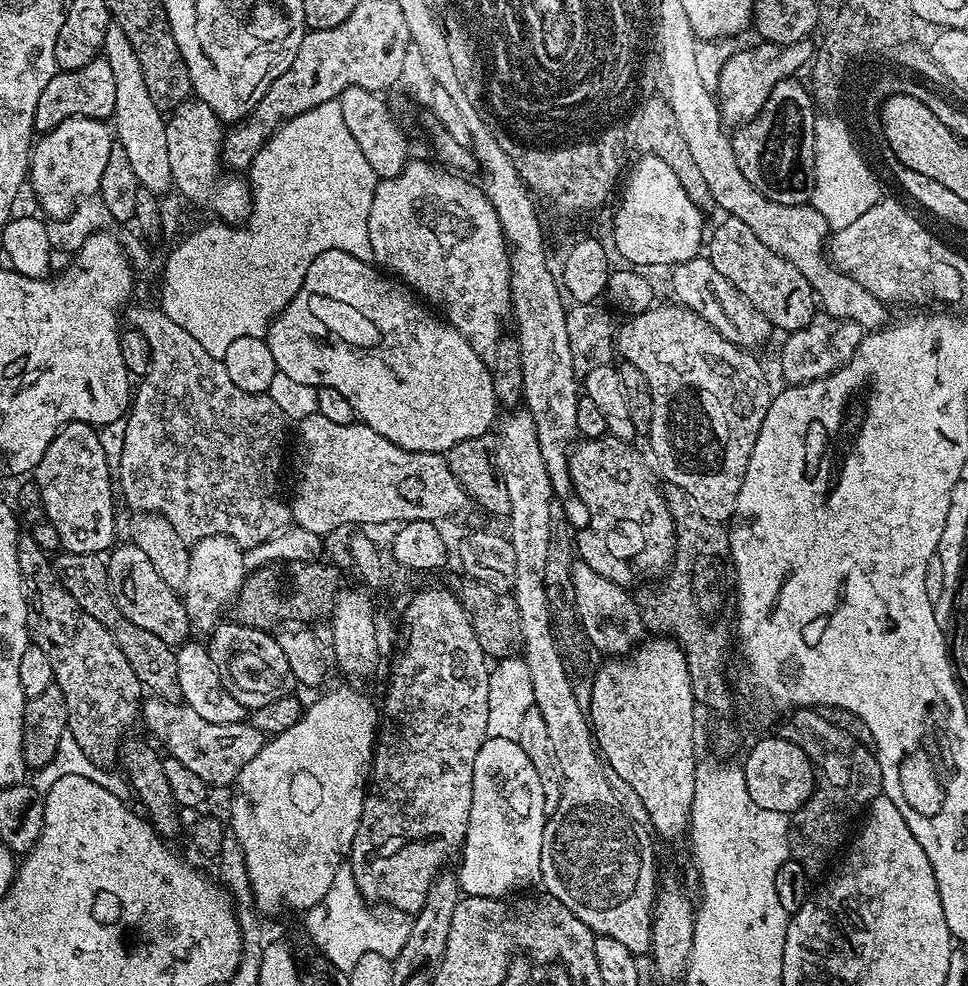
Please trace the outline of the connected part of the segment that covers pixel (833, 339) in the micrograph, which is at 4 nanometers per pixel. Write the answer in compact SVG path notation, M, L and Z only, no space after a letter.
M827 314L817 315L802 330L787 333L783 337L784 345L780 348L780 372L785 380L783 383L788 386L809 384L824 376L831 376L846 362L850 362L865 335L865 328L853 320L838 320Z

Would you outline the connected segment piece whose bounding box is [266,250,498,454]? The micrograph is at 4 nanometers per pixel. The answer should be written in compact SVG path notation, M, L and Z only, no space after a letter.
M326 250L326 254L318 254L318 258L310 262L310 270L306 270L306 278L298 294L294 294L292 301L273 318L266 339L270 346L270 354L274 354L277 372L286 374L297 382L305 383L306 386L338 390L350 401L350 406L354 406L359 423L370 426L370 430L378 430L382 438L390 438L390 442L394 442L394 446L402 446L402 450L447 454L458 442L466 442L466 438L483 436L491 429L488 428L491 424L493 427L497 423L498 401L494 394L492 369L474 351L470 342L466 342L466 338L462 338L458 330L454 330L447 320L437 315L411 288L405 286L399 279L385 274L369 261L354 258L354 254L346 254L342 250Z

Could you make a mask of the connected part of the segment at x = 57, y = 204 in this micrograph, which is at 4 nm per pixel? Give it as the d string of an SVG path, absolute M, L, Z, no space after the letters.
M85 116L66 118L54 130L43 133L35 141L30 157L30 188L32 184L40 199L39 211L63 222L77 204L95 197L113 143L113 129L105 121Z

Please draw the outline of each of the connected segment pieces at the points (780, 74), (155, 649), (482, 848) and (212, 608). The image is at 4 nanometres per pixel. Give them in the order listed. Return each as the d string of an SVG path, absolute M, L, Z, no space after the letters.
M753 47L748 53L741 50L736 55L732 55L721 68L720 81L718 87L718 103L720 118L725 125L743 126L762 110L768 87L778 78L787 80L786 74L791 71L799 73L797 67L804 60L804 53L808 52L808 47L792 48L791 51L784 52L783 55L773 55L767 50L762 53L758 47Z
M61 551L55 557L54 567L60 585L72 595L74 602L78 602L78 606L82 606L86 614L98 618L98 622L102 622L102 626L110 630L114 642L118 642L122 654L126 654L126 662L130 662L130 670L134 670L141 685L147 691L149 688L152 691L149 693L153 697L173 702L182 701L182 686L178 686L175 651L166 642L162 642L162 638L150 634L150 630L142 630L142 626L134 626L134 622L130 622L130 618L126 618L122 610L118 610L112 585L108 583L105 561L96 554Z
M489 736L478 750L478 758L474 758L470 822L462 849L464 861L458 867L464 896L496 902L499 896L508 896L540 880L544 808L542 782L534 762L526 758L526 750L517 740Z
M207 536L195 541L190 548L190 575L182 589L186 614L193 629L210 634L221 623L224 611L233 607L240 595L240 587L246 579L245 549L235 544L228 536Z

